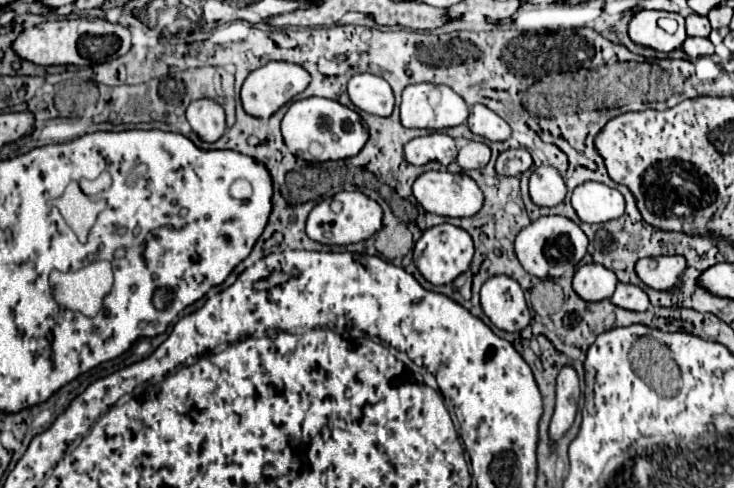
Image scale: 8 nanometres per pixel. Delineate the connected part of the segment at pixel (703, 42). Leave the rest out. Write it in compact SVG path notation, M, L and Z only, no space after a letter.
M688 37L682 45L682 51L690 59L696 59L702 55L714 55L714 45L710 39L704 39L704 37Z

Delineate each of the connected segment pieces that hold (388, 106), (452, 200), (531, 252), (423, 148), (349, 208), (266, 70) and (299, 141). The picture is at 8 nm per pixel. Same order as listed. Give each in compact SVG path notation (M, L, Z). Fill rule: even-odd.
M372 73L354 75L348 81L348 95L350 101L366 113L378 117L390 117L394 111L394 93L388 81L384 81L378 75Z
M428 171L414 181L414 197L424 211L442 217L472 217L482 209L484 195L464 173Z
M546 215L536 221L532 221L528 227L524 227L516 237L516 255L522 263L522 267L540 279L558 279L566 271L574 269L580 259L586 255L588 237L584 231L570 219L560 215Z
M430 133L424 137L416 137L404 145L404 157L412 165L424 165L428 161L438 161L440 165L448 165L456 159L458 149L454 139L446 133Z
M341 191L331 198L318 203L306 221L306 233L310 239L324 243L324 245L350 245L372 237L382 227L382 209L376 201L368 199L360 191ZM332 200L342 203L342 211L334 213L330 205Z
M270 61L268 65L260 67L260 69L254 69L244 85L242 85L242 105L244 105L244 111L248 115L254 115L254 117L262 117L262 119L268 119L270 115L274 115L284 103L288 103L294 95L302 93L310 83L310 75L306 69L302 69L300 65L296 63L286 63L286 61Z
M308 97L294 101L284 119L282 119L282 137L286 147L292 155L308 161L308 163L322 163L322 161L338 161L348 159L360 153L366 145L368 131L360 115L338 101L322 99L322 97Z

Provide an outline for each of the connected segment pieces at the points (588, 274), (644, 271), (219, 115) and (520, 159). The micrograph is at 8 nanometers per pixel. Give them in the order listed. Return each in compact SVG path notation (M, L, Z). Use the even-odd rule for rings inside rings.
M584 265L576 271L574 275L574 291L584 299L584 301L604 301L610 299L614 289L618 285L616 275L602 267L602 265Z
M658 257L658 259L640 259L636 273L638 277L656 291L672 291L682 273L686 269L686 259L674 257Z
M200 99L200 101L190 103L186 111L186 119L192 131L198 135L198 139L206 143L218 141L222 133L226 131L224 111L212 99Z
M506 149L496 159L496 173L498 175L514 175L514 177L520 177L530 167L532 167L532 157L524 149Z

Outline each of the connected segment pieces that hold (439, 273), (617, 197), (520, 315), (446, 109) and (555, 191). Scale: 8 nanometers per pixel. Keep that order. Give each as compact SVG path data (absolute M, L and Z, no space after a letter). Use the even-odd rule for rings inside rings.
M450 223L430 227L428 231L422 233L422 237L414 245L414 263L416 263L418 271L420 271L420 275L426 281L430 281L432 285L452 283L458 275L462 275L470 267L472 255L474 255L472 237L464 229L454 227Z
M588 181L574 189L572 207L584 223L606 223L624 213L624 197L604 183Z
M508 275L490 277L480 291L482 311L502 331L522 331L530 323L530 311L522 289Z
M416 83L408 85L402 93L402 103L400 103L400 119L404 127L418 127L418 129L432 129L440 131L446 127L456 127L466 123L468 119L468 105L460 95L456 95L450 87L446 85L434 85L434 83Z
M550 165L538 167L530 177L530 197L540 207L554 207L562 203L566 197L564 179Z

